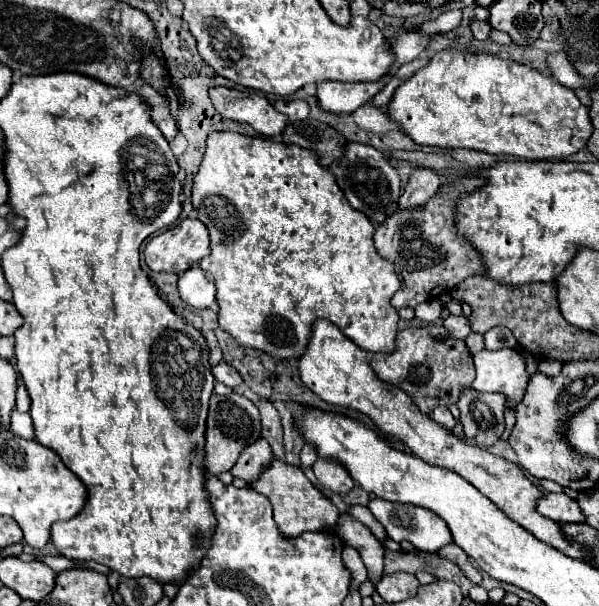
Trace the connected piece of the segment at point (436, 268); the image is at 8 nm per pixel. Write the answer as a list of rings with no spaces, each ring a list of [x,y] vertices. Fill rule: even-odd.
[[[483,175],[457,177],[453,183],[441,185],[437,195],[419,209],[397,207],[397,211],[391,217],[387,217],[383,225],[377,225],[375,247],[381,257],[397,263],[399,279],[405,281],[405,285],[391,299],[391,305],[395,309],[415,307],[427,299],[441,297],[443,293],[449,293],[455,285],[459,285],[467,277],[487,273],[487,267],[483,267],[481,263],[481,253],[467,241],[467,237],[457,235],[457,225],[455,225],[457,199],[465,193],[473,193],[475,189],[483,187],[485,181],[487,179]]]

